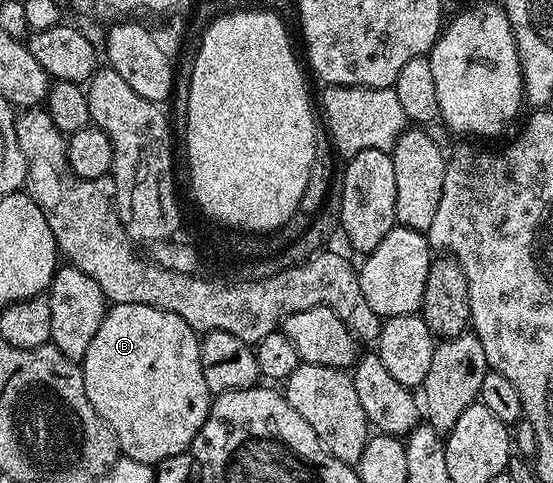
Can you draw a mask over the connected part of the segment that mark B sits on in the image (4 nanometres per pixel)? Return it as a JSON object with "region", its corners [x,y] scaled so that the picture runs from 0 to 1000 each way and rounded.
{"region":[[[271,631],[197,634],[148,745],[156,822],[199,880],[215,940],[280,963],[329,938],[376,861],[380,814],[365,783],[363,696],[329,656]]]}

